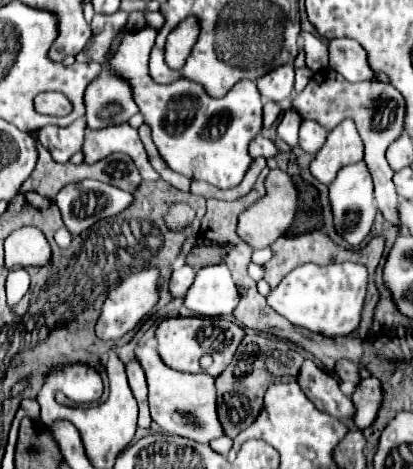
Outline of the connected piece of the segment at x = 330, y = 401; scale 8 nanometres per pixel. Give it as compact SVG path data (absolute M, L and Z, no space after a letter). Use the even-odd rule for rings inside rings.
M307 359L303 363L299 383L319 411L337 419L353 419L353 401L341 393L339 381L329 371Z

